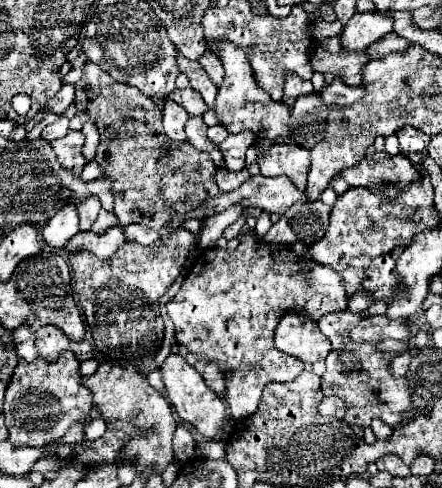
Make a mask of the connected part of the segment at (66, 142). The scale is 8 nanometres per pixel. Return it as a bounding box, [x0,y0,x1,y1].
[51,131,87,175]

